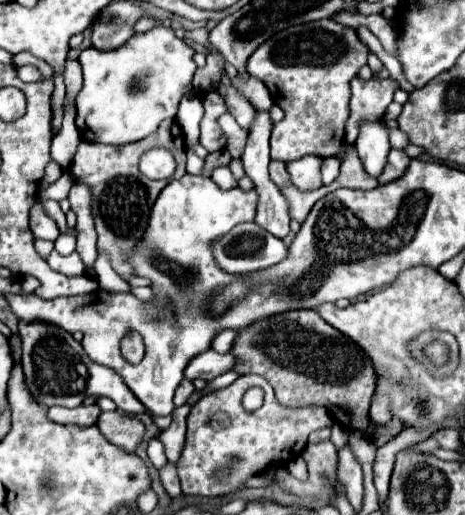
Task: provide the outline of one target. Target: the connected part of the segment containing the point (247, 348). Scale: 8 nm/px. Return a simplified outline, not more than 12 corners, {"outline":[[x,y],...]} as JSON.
{"outline":[[315,310],[237,332],[239,376],[283,406],[323,406],[369,440],[377,388],[361,346]]}

